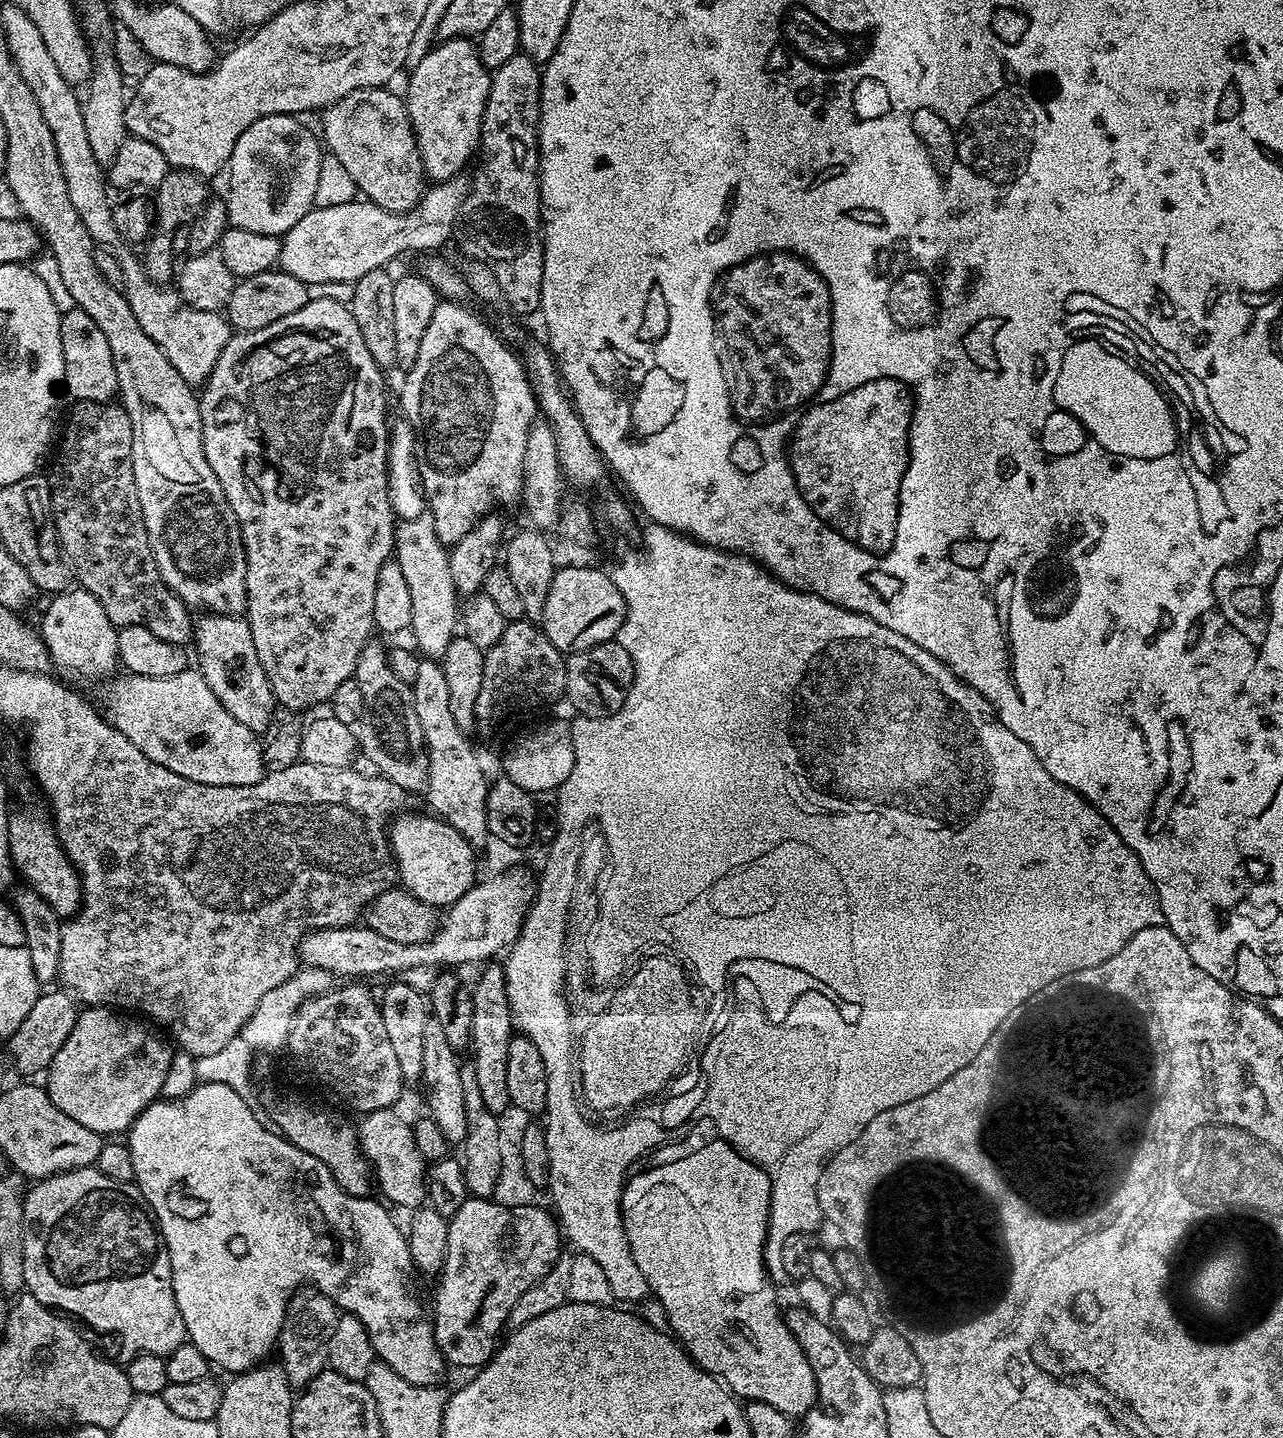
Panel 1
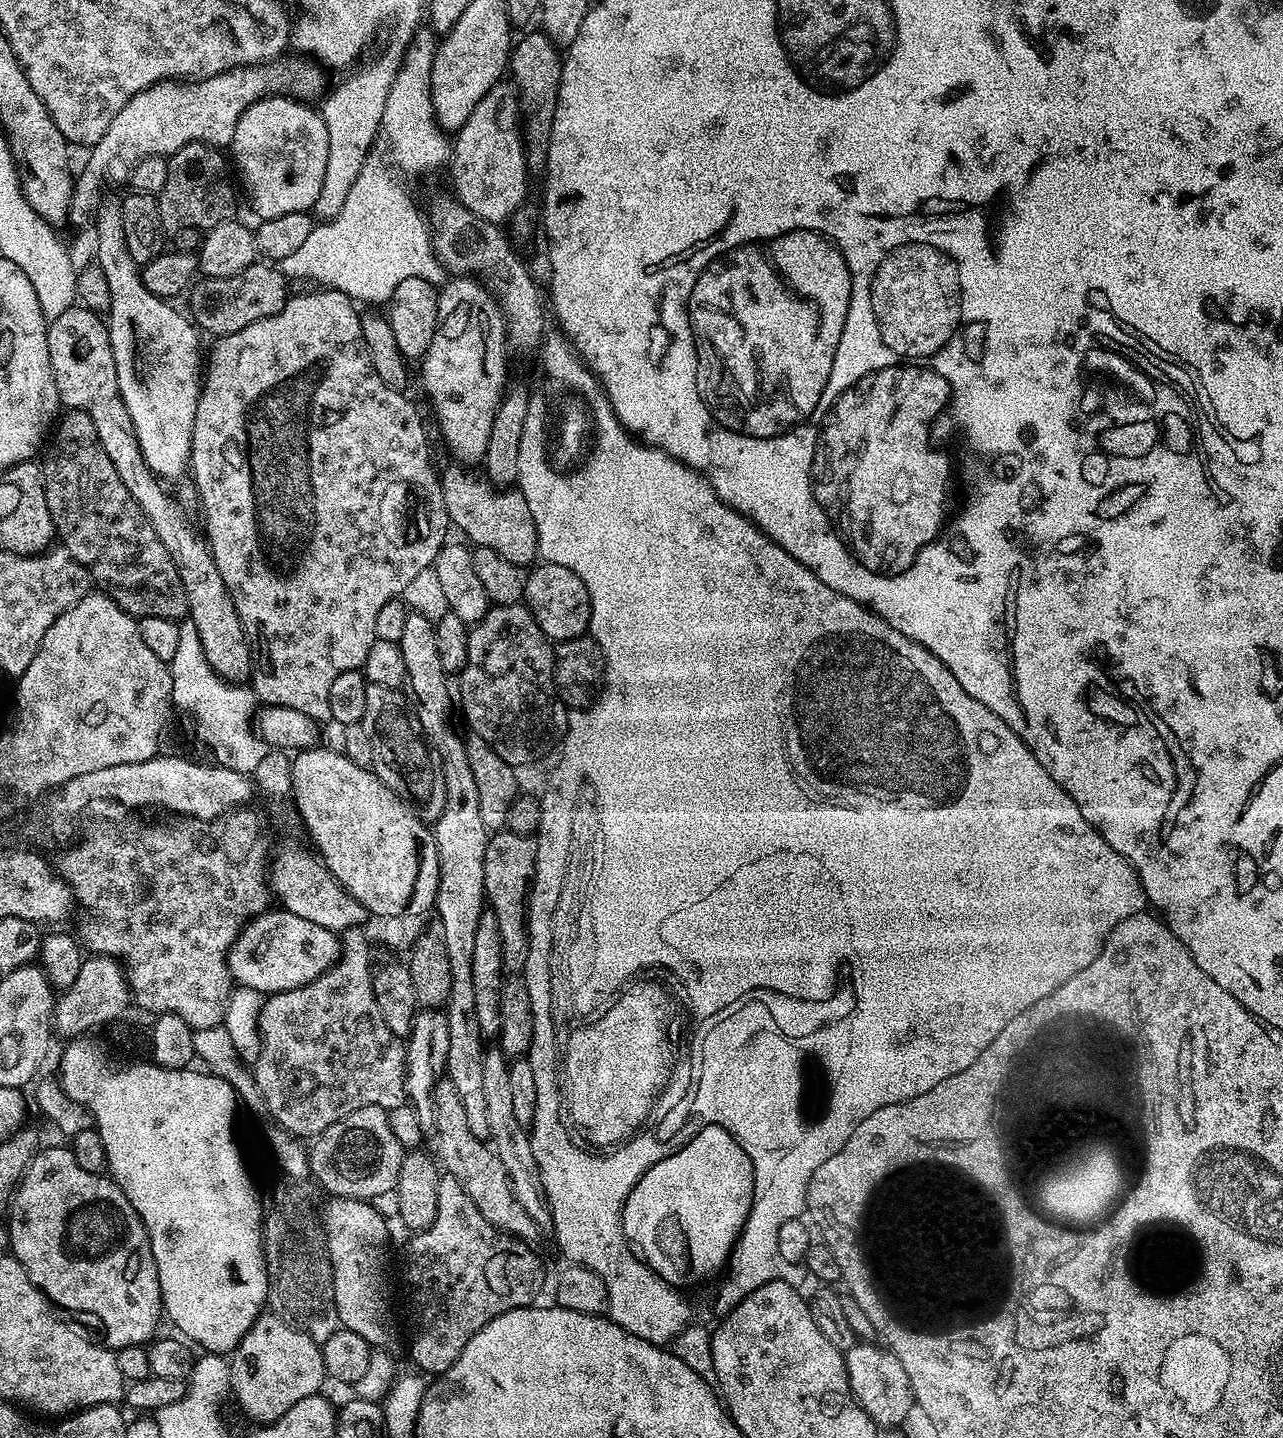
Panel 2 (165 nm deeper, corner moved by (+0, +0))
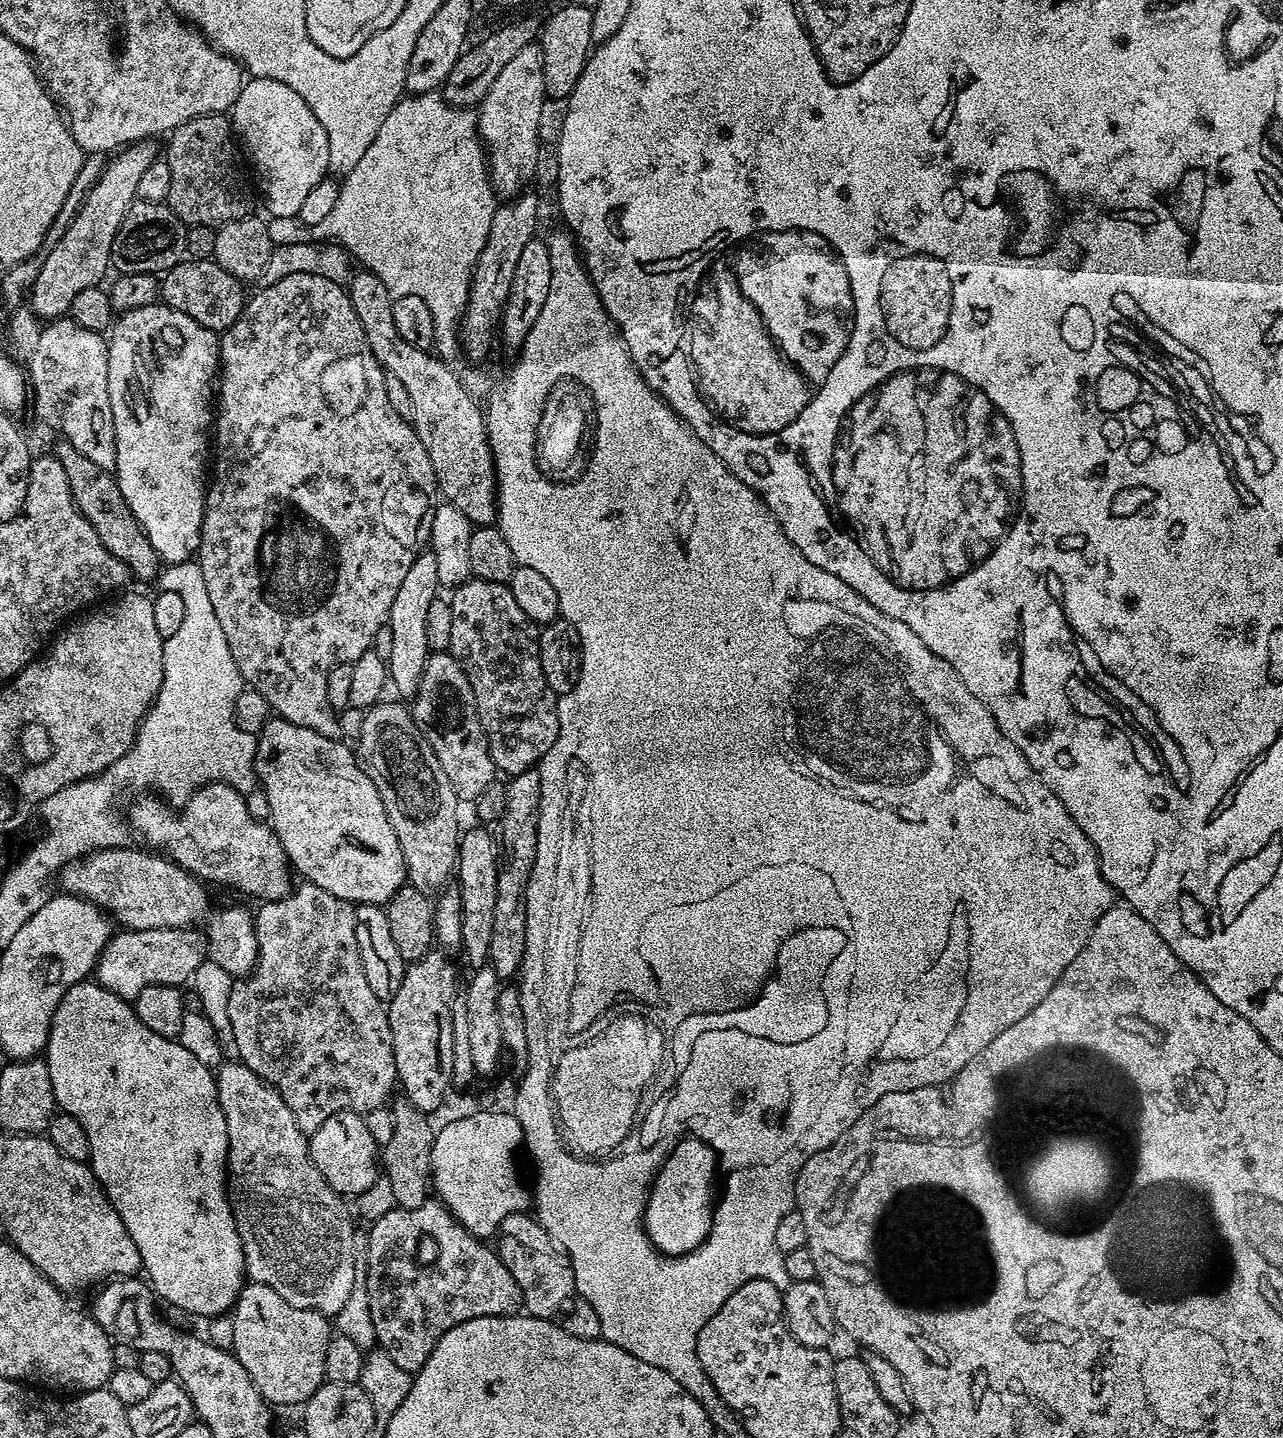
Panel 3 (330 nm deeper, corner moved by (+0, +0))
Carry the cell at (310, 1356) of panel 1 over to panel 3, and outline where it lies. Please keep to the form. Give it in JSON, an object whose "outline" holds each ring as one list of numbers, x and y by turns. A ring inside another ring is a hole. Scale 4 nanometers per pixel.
{"outline":[[224,1062,215,1069,216,1097,226,1118,228,1163,226,1187,234,1222,244,1251,244,1270,253,1284,265,1284,282,1294,290,1306,314,1310,334,1318,354,1290,357,1225,352,1225,345,1201,322,1178,308,1153,308,1136,298,1126,290,1106,254,1070,239,1062]]}

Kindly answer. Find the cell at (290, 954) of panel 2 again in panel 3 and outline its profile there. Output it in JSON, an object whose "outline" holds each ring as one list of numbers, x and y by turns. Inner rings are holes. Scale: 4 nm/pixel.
{"outline":[[125,846,122,848,104,848,101,852,91,852,81,860,72,860,58,873,58,884,70,896,80,896,104,909,109,917,121,929,137,932,138,930,158,930,159,928,191,928,202,925,202,931,208,942,208,959,233,978,243,978,253,971,258,954,256,922,251,911,244,908,212,908,208,901,209,889,197,877,191,876,184,868,179,868,167,855,157,854,152,850,143,850]]}

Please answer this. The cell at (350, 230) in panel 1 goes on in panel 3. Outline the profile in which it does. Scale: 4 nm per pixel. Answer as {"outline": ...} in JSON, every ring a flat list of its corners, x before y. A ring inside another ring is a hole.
{"outline":[[539,43,522,46,522,51,498,74,490,94,478,106,474,124,488,162,488,178,497,197,511,198,529,187,540,164,540,119,548,96]]}

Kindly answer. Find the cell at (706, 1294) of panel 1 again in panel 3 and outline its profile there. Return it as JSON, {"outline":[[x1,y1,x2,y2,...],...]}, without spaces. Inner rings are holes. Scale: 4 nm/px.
{"outline":[[681,1139,677,1148,665,1155,664,1164,652,1180,644,1207,644,1229,652,1245,665,1256,692,1252,701,1240,708,1237,714,1219,714,1201,708,1196,708,1164,712,1164,712,1156,708,1156,708,1148,704,1148,704,1144,688,1144,685,1139]]}

